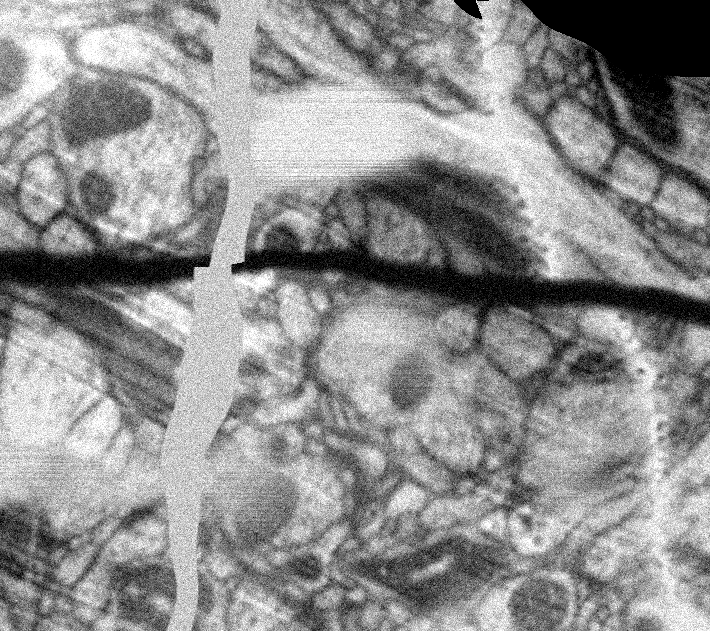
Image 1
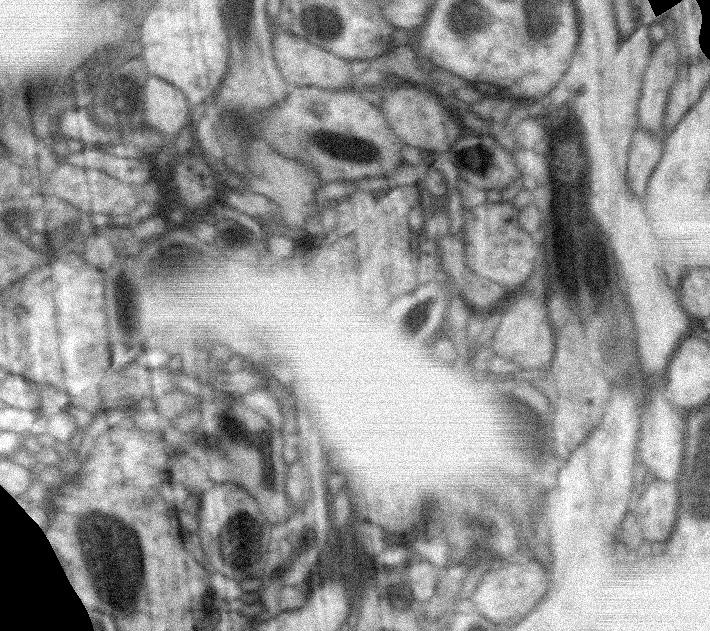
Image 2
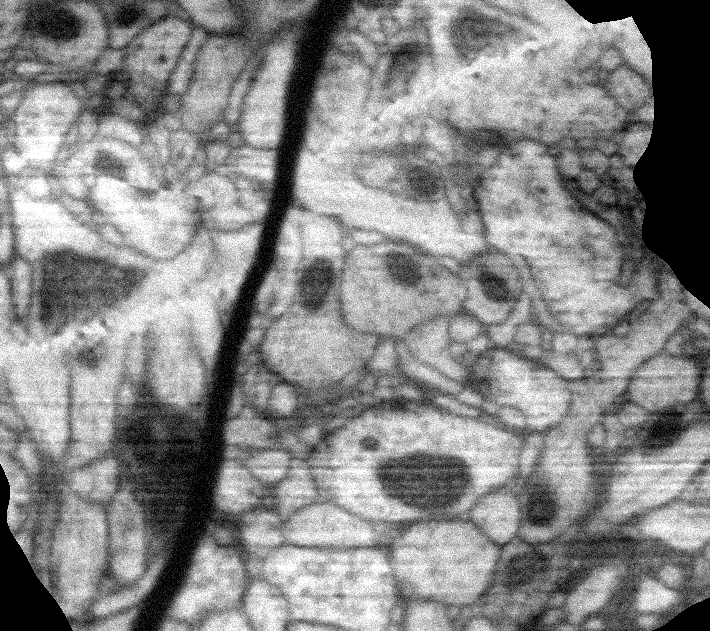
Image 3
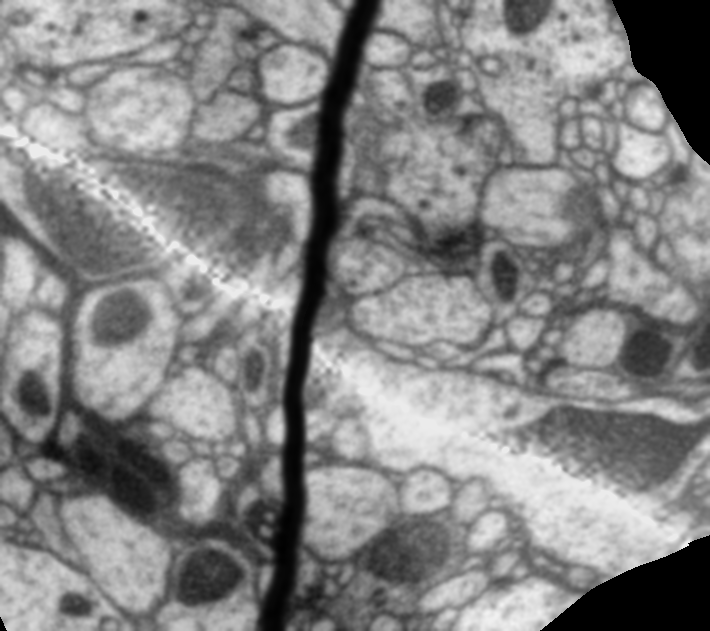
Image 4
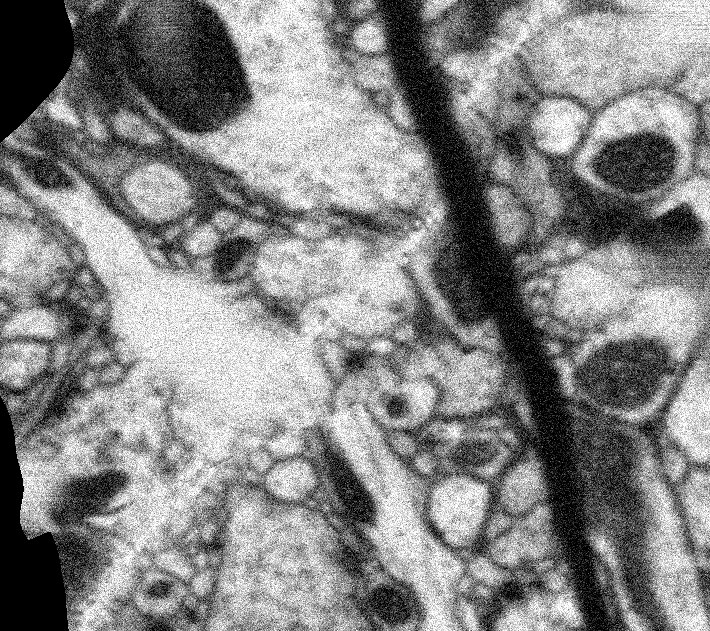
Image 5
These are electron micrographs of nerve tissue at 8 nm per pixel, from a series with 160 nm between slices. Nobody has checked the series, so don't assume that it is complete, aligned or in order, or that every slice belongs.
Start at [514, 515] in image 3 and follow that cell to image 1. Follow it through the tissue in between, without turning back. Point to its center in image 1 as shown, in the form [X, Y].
[91, 437]

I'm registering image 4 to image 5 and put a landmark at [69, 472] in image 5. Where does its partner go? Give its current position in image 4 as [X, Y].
[553, 26]

